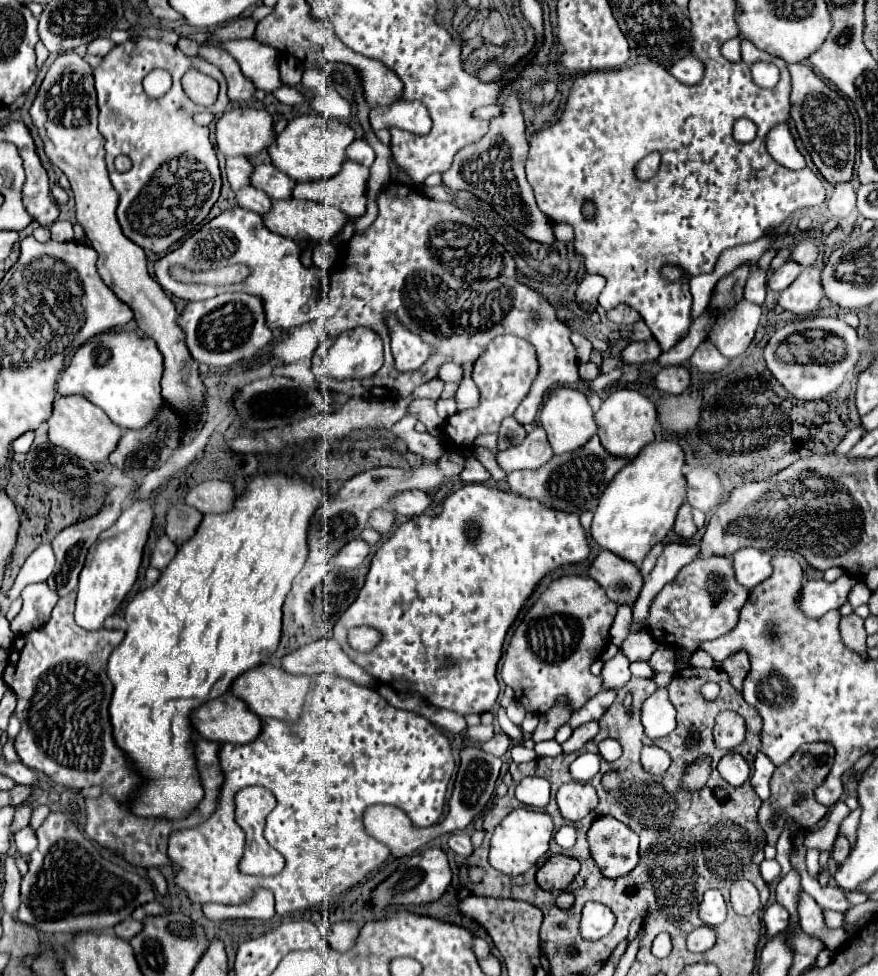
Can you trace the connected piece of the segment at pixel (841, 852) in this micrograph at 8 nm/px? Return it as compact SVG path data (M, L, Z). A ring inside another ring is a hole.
M836 837L834 847L832 847L832 859L840 865L848 857L848 853L850 853L850 845L848 845L846 837Z

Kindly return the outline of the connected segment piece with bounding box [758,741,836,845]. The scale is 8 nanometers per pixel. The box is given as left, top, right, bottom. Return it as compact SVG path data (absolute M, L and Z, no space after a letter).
M822 741L804 743L784 765L776 767L772 781L770 781L770 799L766 803L762 803L760 813L758 813L758 821L760 821L762 829L766 831L768 845L776 845L776 839L782 833L782 827L788 817L798 821L804 827L814 827L828 813L828 809L814 799L814 789L818 785L822 785L826 775L830 773L834 755L836 755L836 751L828 743L822 743Z

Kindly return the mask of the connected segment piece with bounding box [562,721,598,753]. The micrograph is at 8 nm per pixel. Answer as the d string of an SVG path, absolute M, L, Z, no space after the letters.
M590 721L586 725L580 725L578 729L572 731L570 739L562 743L564 753L572 753L572 751L582 749L590 741L590 737L596 737L596 733L598 733L598 721Z

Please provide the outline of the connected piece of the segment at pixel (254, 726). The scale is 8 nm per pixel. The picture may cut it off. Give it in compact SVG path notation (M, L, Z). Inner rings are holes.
M226 693L198 707L192 713L192 725L198 735L208 741L246 745L260 735L262 719L256 717L244 701Z

